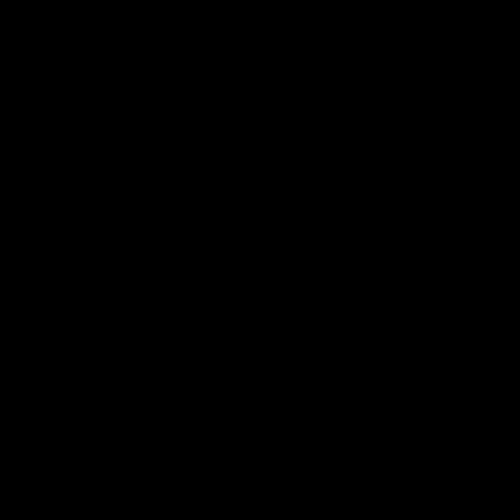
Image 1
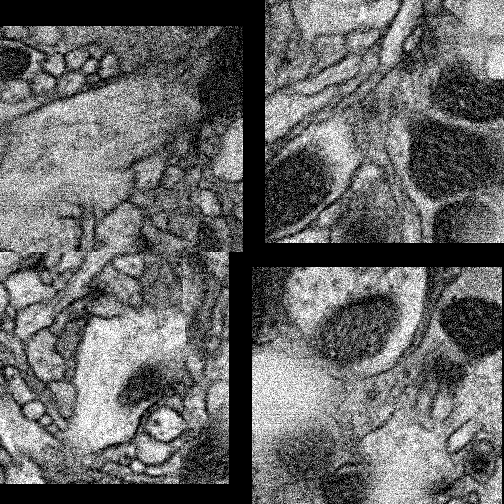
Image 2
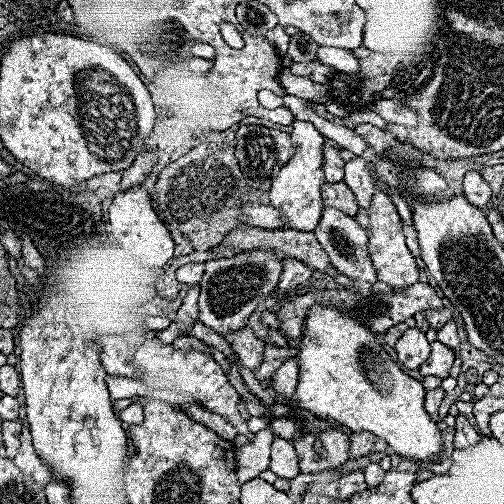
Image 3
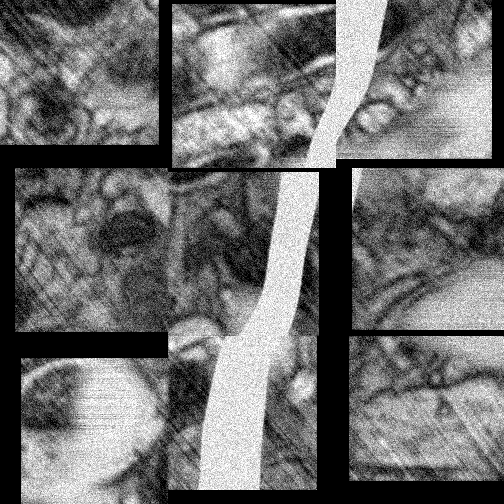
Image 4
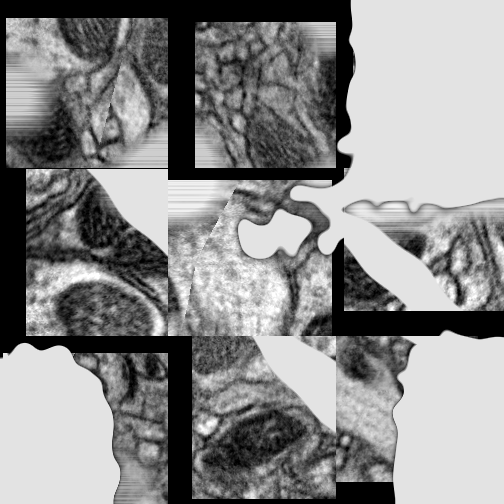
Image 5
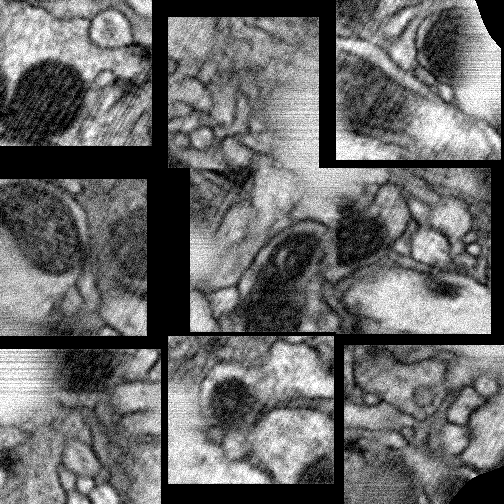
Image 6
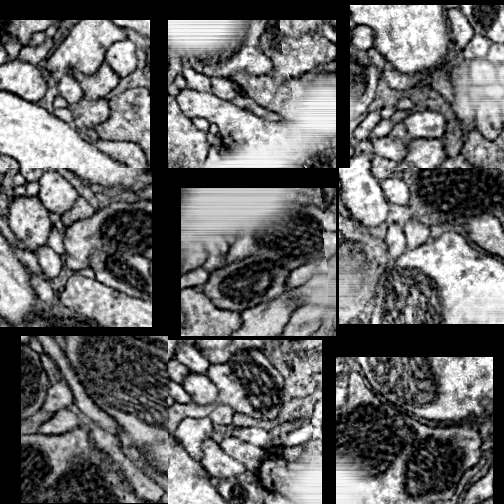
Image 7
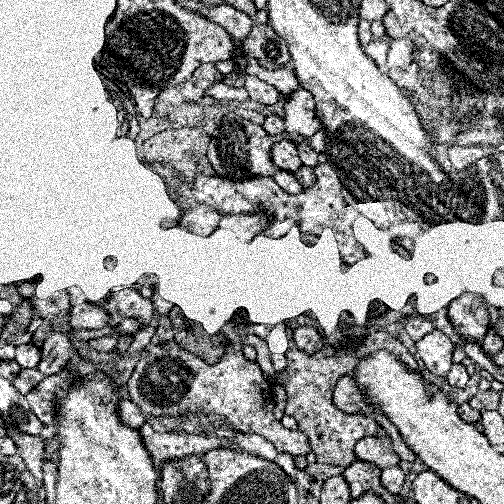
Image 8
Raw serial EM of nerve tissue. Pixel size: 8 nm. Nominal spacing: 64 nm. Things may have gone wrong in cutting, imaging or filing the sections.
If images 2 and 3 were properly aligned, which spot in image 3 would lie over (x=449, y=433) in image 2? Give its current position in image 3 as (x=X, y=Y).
(x=223, y=43)

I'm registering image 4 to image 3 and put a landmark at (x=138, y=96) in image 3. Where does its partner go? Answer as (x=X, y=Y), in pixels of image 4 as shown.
(x=58, y=367)

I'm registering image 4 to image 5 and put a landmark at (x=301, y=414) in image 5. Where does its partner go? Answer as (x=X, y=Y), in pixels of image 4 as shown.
(x=193, y=224)

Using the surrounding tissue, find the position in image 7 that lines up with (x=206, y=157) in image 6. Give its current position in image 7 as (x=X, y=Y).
(x=223, y=392)

